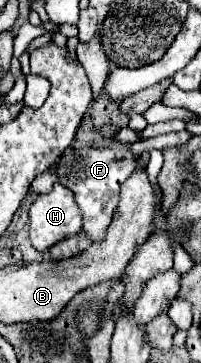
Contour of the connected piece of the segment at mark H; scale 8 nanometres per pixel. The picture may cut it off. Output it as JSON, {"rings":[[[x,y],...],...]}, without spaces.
{"rings":[[[55,183],[53,189],[45,195],[39,195],[29,209],[29,237],[31,237],[33,247],[37,251],[47,251],[49,247],[63,241],[65,237],[79,233],[81,231],[81,219],[83,219],[81,209],[77,209],[77,205],[75,205],[73,191],[61,183]]]}

